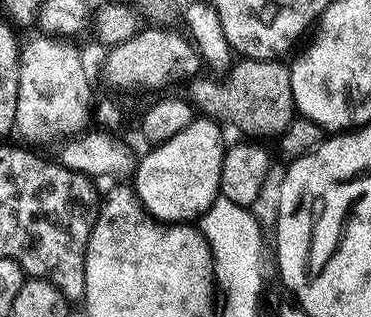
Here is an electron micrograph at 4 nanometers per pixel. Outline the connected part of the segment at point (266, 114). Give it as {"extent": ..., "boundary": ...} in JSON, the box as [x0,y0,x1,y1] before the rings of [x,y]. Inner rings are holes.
{"extent":[190,58,297,139],"boundary":[[[243,58],[234,63],[225,80],[216,80],[211,76],[196,77],[190,83],[190,101],[198,109],[200,106],[206,117],[216,120],[228,118],[241,133],[251,138],[278,139],[279,134],[285,132],[297,116],[291,71],[283,64],[279,60]]]}

